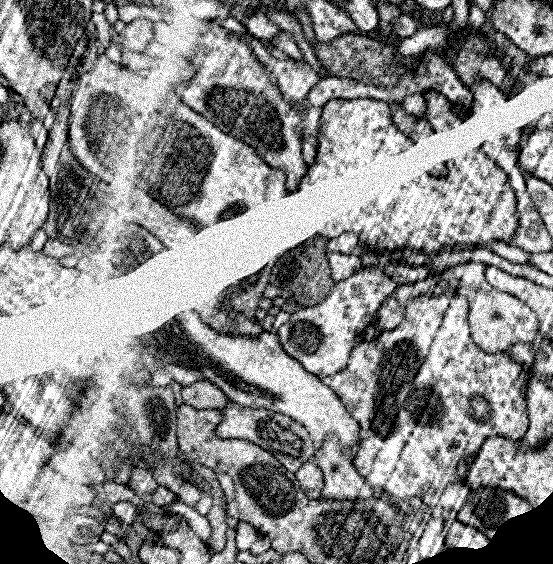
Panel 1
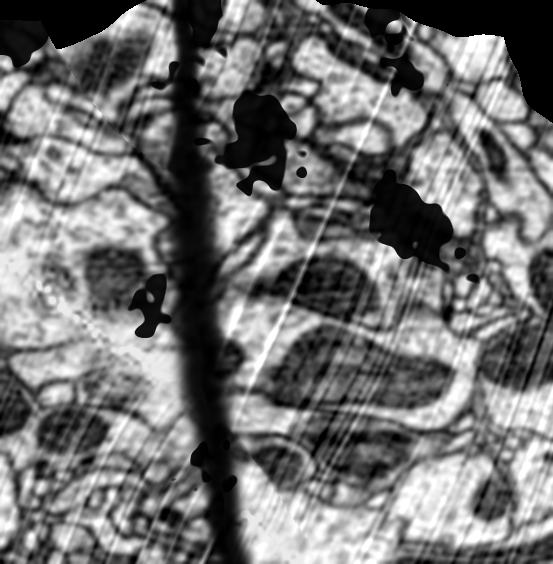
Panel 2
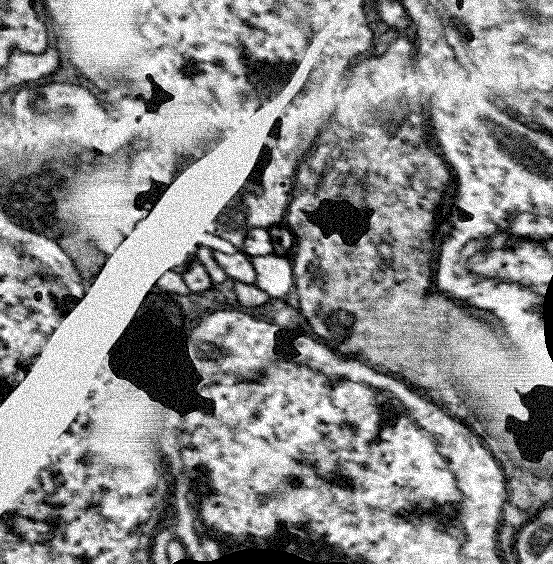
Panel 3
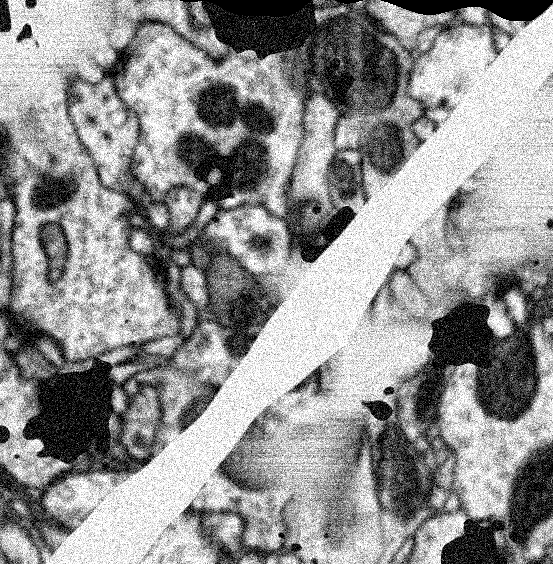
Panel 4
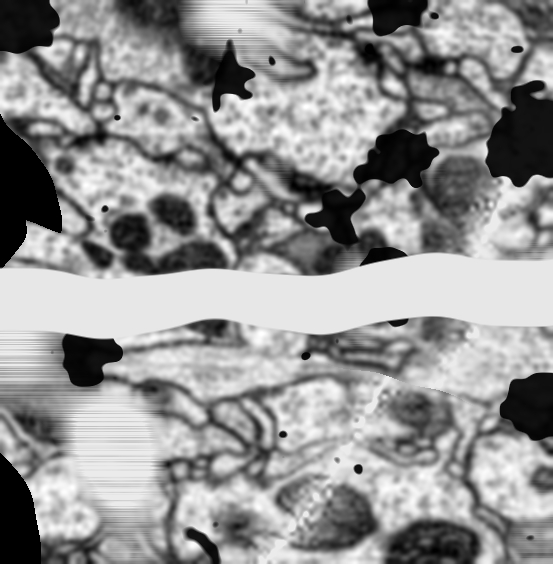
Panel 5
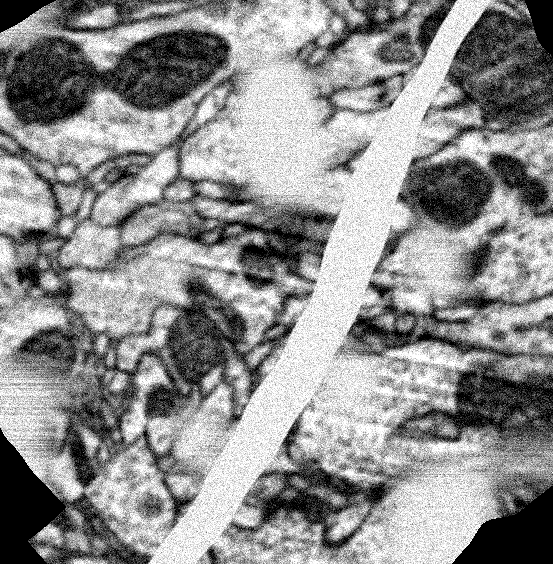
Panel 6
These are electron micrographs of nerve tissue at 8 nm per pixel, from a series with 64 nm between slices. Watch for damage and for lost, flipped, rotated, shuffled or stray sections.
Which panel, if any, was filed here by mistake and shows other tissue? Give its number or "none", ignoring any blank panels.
3

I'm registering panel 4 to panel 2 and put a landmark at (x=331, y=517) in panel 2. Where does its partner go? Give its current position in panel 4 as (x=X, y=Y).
(x=466, y=460)

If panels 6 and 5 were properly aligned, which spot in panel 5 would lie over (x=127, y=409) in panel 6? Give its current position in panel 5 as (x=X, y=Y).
(x=543, y=192)

